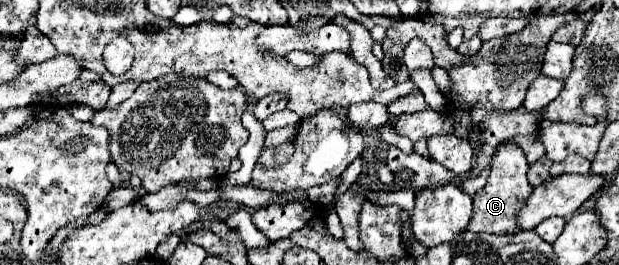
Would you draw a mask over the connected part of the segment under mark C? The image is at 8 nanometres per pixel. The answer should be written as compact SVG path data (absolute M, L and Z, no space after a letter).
M504 142L498 146L494 158L492 158L492 172L488 176L486 186L474 194L474 212L468 224L468 230L472 232L490 232L490 234L512 234L518 232L516 228L516 214L528 200L528 194L532 194L532 184L526 178L528 162L524 152L512 144Z

